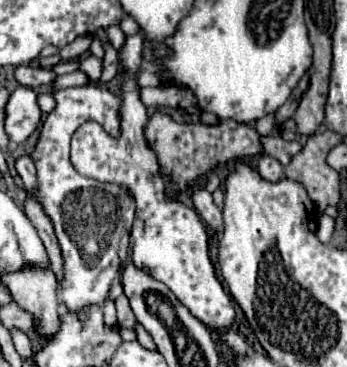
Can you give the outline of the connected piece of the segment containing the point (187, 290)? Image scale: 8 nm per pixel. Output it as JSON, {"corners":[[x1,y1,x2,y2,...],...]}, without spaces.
{"corners":[[142,35,126,37,126,43,120,51,120,61,128,71,128,77,122,85,124,103,120,109,120,137,114,139,106,135,100,125,82,125,72,137,72,165,84,177,120,183,132,191,136,199,136,219,130,235,134,265,168,285,178,301,186,305,190,313,208,329,214,333,228,331,234,325,236,311,230,295,216,277,216,269,208,253,206,223,192,207,182,205,180,201,166,195,166,183,160,179,160,175,156,175,156,153,152,147,148,147,148,139,144,139,148,113,138,99,138,85,134,79,142,67]]}

